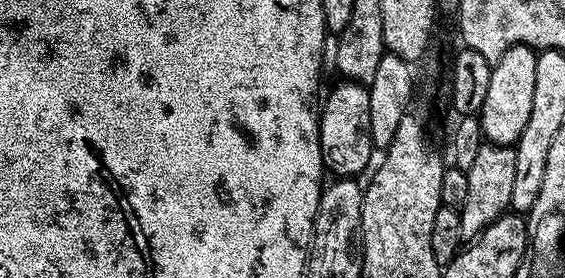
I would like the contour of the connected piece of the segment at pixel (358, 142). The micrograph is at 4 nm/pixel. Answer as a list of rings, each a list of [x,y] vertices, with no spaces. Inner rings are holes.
[[[344,79],[338,82],[326,97],[324,94],[319,109],[321,160],[330,174],[333,172],[338,178],[356,178],[359,175],[357,173],[370,168],[369,160],[375,154],[371,139],[371,99],[368,88],[362,82]]]

